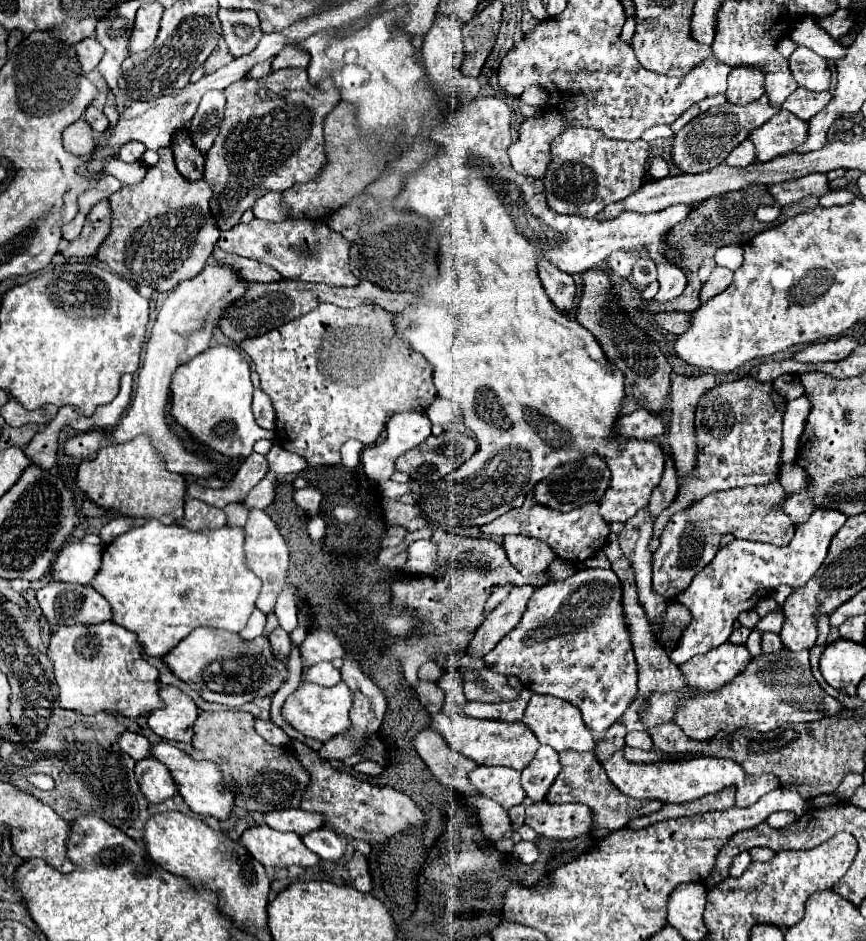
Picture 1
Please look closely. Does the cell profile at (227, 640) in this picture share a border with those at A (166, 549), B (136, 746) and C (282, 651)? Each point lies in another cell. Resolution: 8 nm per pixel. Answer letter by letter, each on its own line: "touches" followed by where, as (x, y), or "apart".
A: touches (197, 628)
B: apart
C: touches (272, 651)

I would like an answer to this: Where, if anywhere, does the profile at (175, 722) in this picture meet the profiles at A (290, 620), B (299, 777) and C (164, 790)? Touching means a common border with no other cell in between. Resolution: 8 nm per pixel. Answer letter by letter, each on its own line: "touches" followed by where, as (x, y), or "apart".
A: apart
B: touches (193, 727)
C: apart

